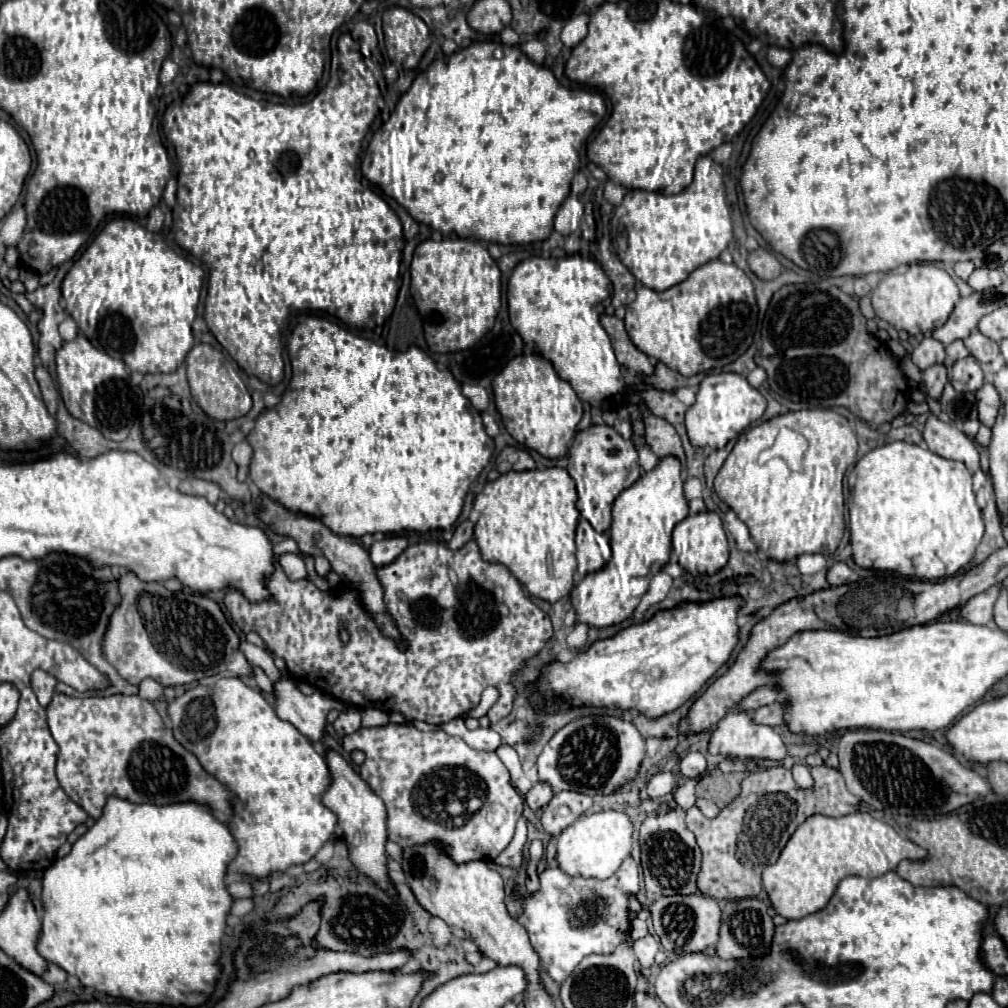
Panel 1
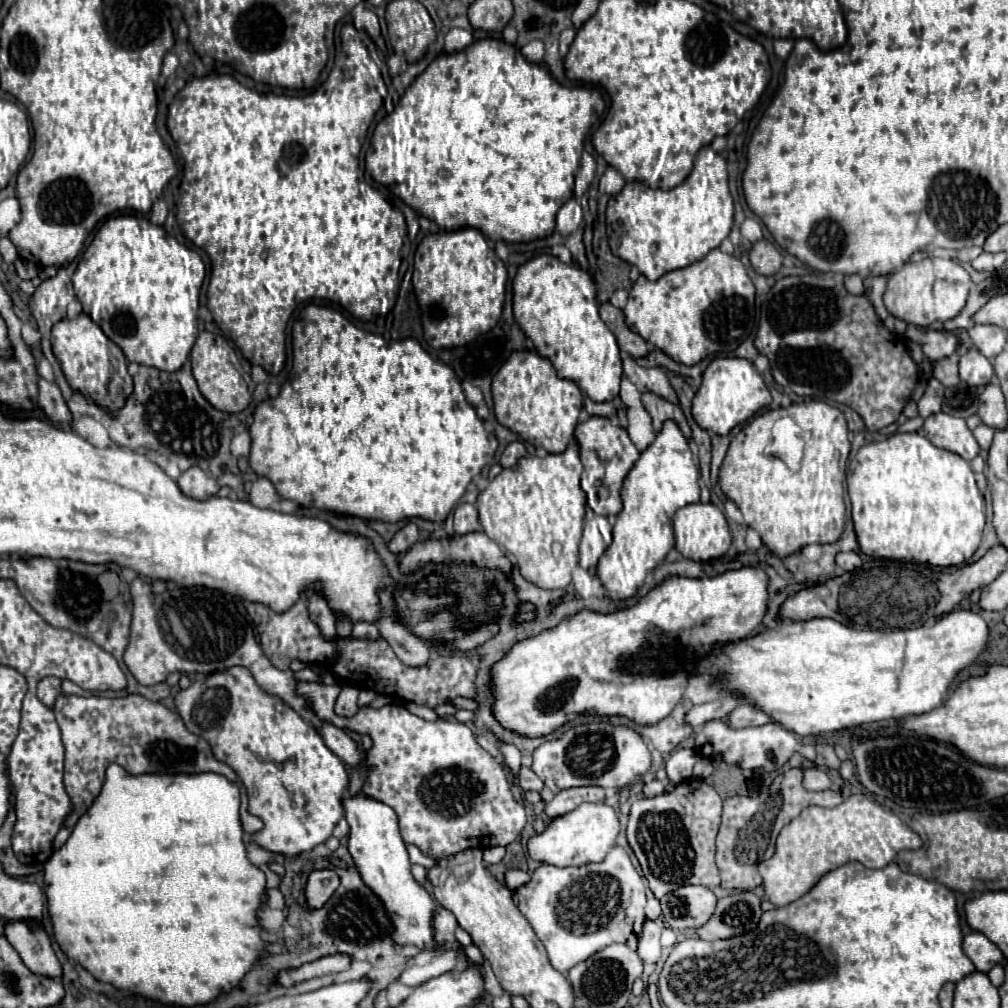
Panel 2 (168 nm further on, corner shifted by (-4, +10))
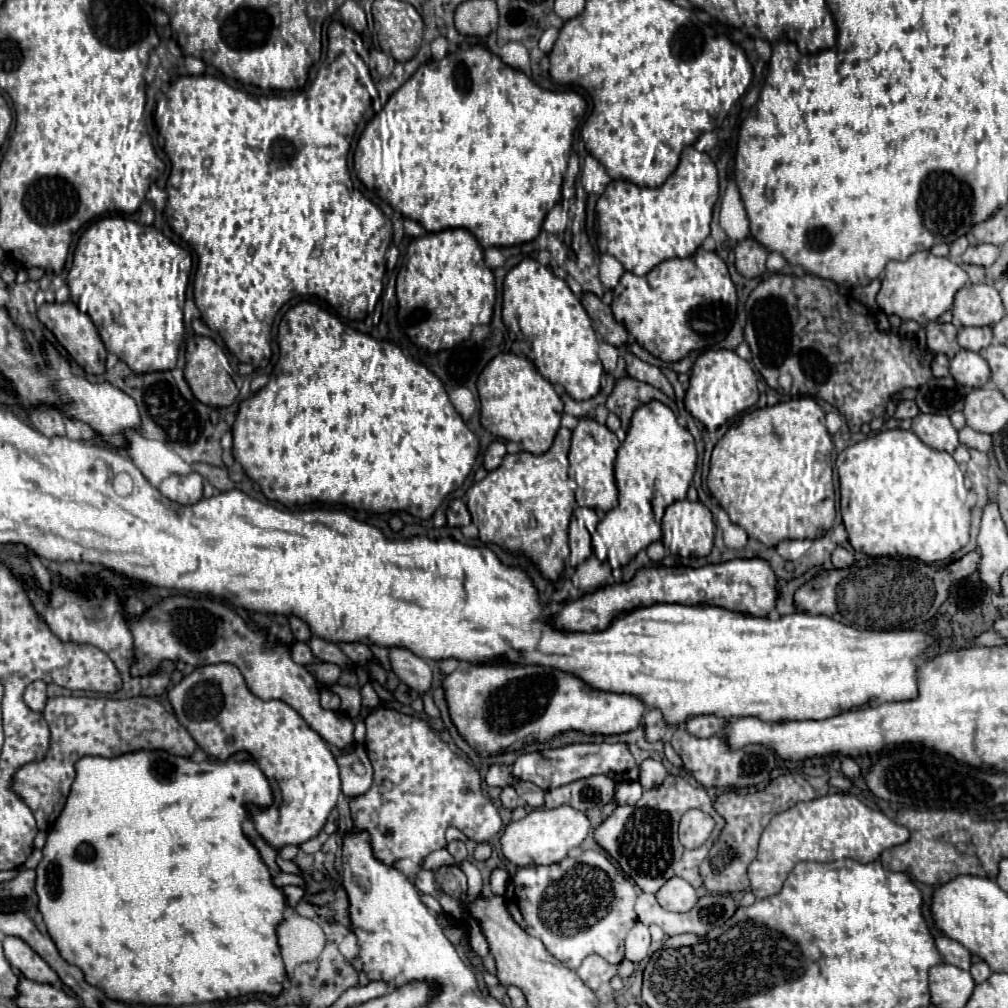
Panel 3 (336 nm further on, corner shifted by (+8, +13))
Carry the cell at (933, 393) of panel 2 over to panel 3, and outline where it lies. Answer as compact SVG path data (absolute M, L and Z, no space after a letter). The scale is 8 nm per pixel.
M901 401L895 409L895 419L913 419L919 413L915 401Z

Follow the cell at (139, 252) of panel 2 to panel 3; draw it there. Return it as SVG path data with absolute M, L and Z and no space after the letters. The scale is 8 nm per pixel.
M103 217L81 235L73 253L73 265L67 275L67 285L71 289L71 301L83 303L81 307L97 327L105 349L125 361L131 371L153 373L175 369L177 365L179 345L185 337L183 303L189 283L189 271L191 253L171 243L155 227L139 225L123 217Z

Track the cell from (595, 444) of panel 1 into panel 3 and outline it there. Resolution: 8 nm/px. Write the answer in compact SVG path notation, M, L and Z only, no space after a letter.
M579 419L579 425L573 429L573 439L569 449L569 476L575 479L579 489L585 493L585 505L591 509L609 511L617 507L617 483L615 483L615 457L619 449L619 439L613 431L609 431L605 425L599 425L595 419Z

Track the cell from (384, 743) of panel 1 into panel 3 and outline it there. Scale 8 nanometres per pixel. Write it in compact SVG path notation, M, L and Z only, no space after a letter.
M377 709L365 719L367 725L367 745L369 745L369 759L375 769L373 785L363 797L351 799L351 819L355 831L367 831L371 837L371 847L375 859L383 861L385 865L395 867L401 871L409 881L421 871L423 859L441 847L445 847L445 829L455 825L461 829L471 841L483 843L489 841L501 829L501 809L495 807L483 793L481 793L481 775L479 771L467 763L465 759L457 757L437 735L435 731L421 719L411 715L399 713L395 709Z

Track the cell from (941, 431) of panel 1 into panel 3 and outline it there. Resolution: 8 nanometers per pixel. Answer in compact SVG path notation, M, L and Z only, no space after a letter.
M919 413L911 421L911 431L929 447L953 453L959 445L957 429L951 425L949 417Z

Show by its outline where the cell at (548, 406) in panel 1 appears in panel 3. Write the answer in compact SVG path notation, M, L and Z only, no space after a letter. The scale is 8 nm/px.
M499 353L479 375L477 393L481 401L481 425L489 433L513 441L521 451L533 455L541 455L551 447L561 423L563 403L553 385L539 375L529 359L513 353Z

